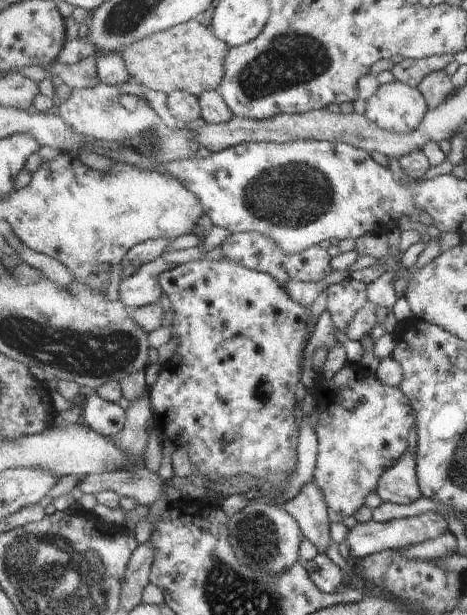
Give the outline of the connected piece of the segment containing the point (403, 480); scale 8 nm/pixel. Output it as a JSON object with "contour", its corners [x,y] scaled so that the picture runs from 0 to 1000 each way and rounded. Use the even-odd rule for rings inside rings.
{"contour":[[[878,733],[865,743],[829,761],[814,777],[805,802],[818,816],[835,815],[857,821],[878,821],[904,808],[904,795],[895,785],[893,743],[882,743]]]}

